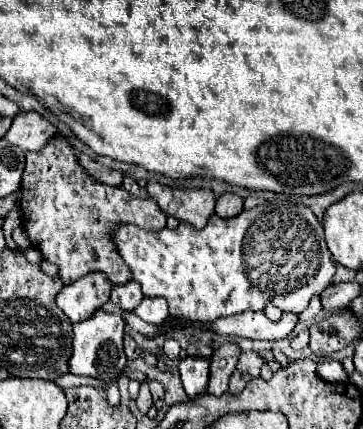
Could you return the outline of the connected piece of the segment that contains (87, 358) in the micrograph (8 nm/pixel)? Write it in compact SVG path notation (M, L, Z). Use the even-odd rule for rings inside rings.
M97 310L93 318L73 324L73 352L69 358L69 372L77 376L91 376L99 380L119 378L125 370L125 352L123 352L123 328L125 322L117 314Z

